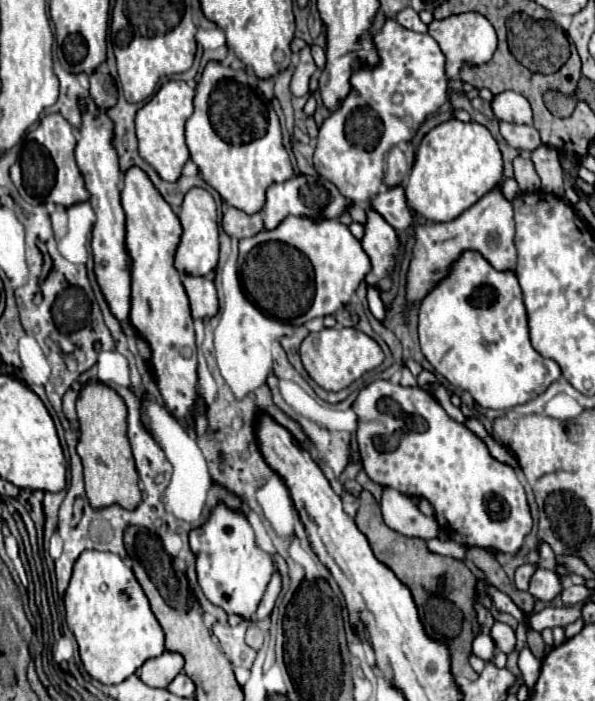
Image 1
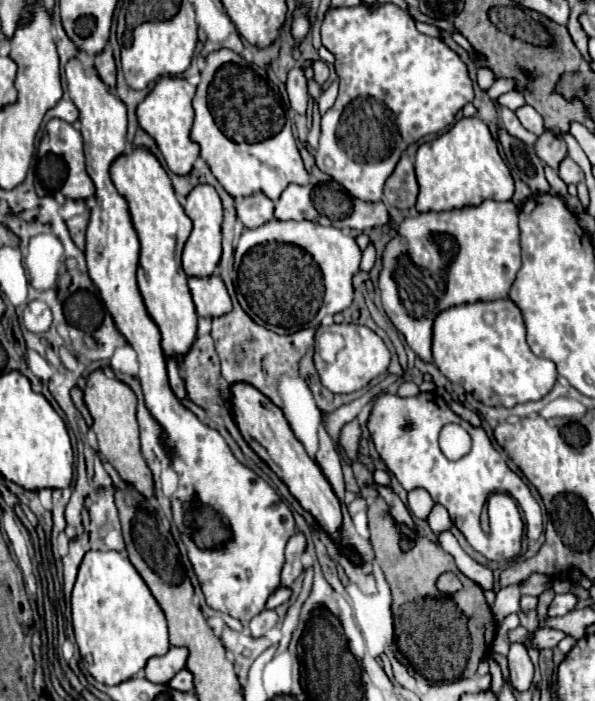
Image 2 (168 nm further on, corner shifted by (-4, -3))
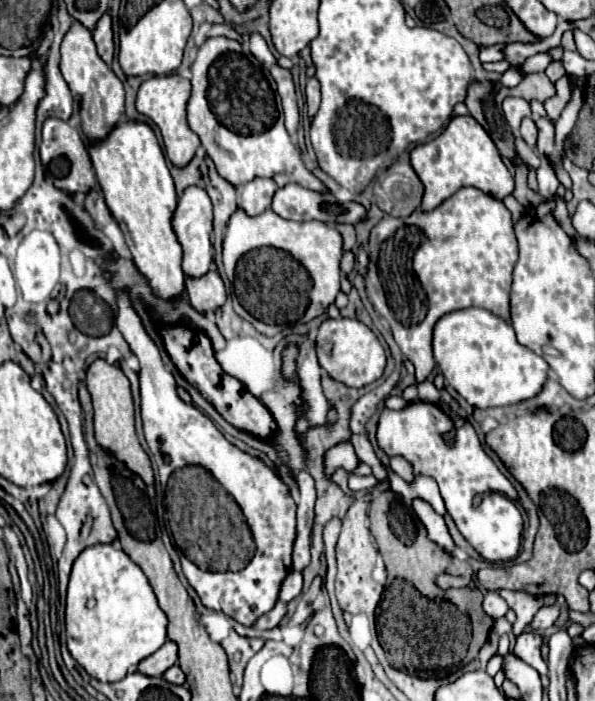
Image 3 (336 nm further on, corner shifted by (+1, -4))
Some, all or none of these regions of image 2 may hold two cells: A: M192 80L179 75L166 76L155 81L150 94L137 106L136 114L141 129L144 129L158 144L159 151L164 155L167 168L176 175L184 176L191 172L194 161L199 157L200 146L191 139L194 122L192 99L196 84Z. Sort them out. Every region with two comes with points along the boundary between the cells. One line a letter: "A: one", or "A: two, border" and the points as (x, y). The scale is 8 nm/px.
A: one

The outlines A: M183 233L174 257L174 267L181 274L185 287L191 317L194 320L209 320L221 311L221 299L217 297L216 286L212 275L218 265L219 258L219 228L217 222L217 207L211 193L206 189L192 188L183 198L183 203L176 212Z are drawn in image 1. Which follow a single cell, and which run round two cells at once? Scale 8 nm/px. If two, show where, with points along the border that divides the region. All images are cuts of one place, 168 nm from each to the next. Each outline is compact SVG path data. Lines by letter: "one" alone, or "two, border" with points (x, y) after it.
A: two, border (181, 276), (183, 274), (193, 274), (209, 277)

